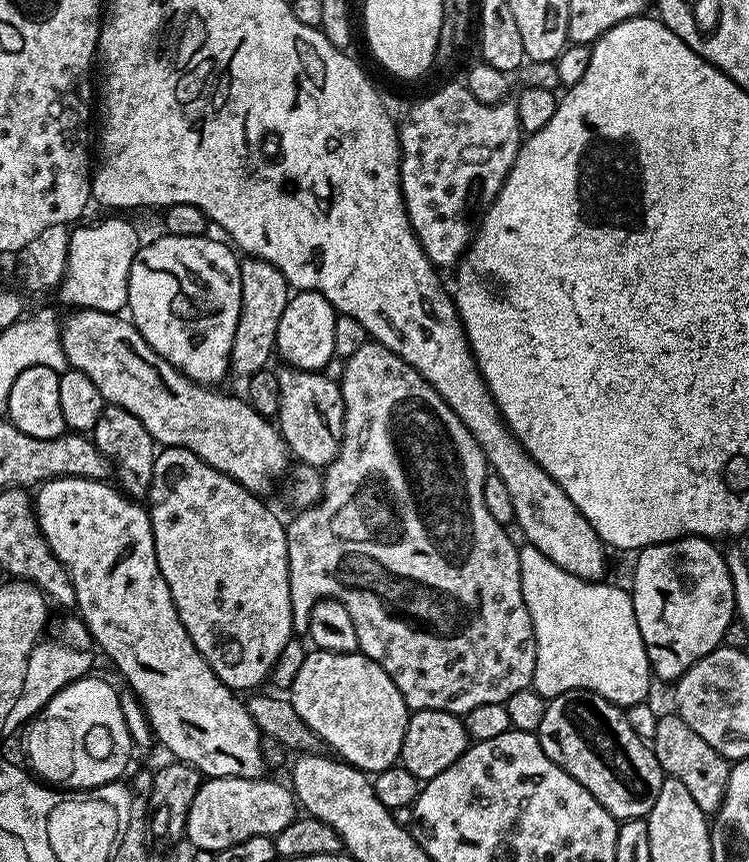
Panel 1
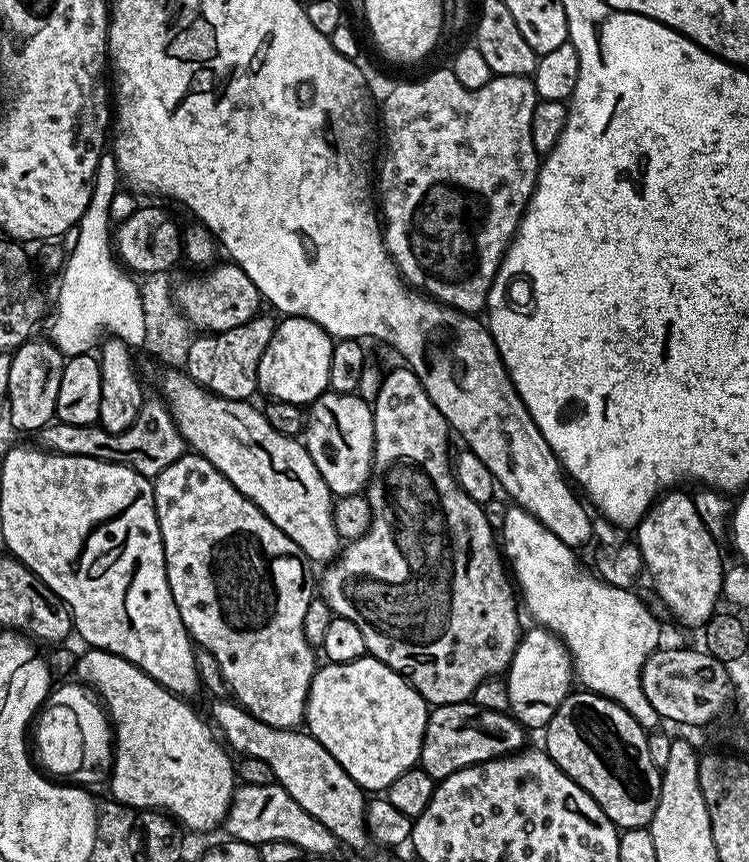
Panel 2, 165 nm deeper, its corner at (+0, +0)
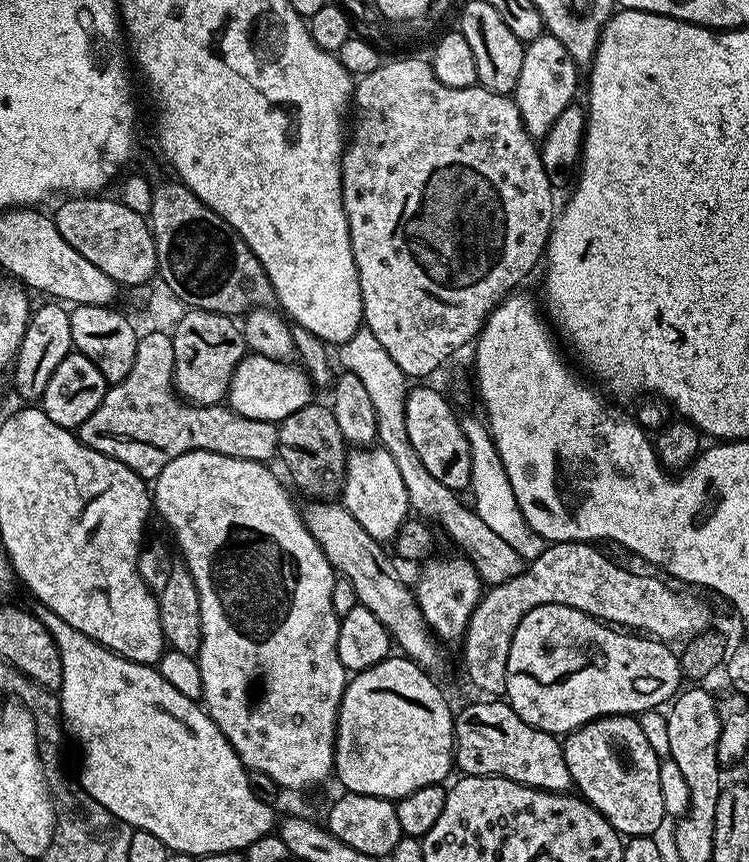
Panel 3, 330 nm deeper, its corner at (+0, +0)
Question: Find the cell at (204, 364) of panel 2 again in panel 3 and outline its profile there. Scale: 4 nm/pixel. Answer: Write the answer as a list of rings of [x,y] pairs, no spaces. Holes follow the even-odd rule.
[[[189,307],[184,316],[176,321],[176,328],[170,333],[174,342],[174,370],[172,382],[177,392],[189,404],[201,406],[216,406],[228,395],[228,387],[232,381],[234,370],[238,362],[242,362],[246,355],[246,345],[241,325],[231,316],[222,313],[207,312],[204,309]]]

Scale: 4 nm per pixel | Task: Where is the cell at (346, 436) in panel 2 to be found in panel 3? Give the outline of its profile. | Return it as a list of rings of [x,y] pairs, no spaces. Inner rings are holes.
[[[369,446],[356,448],[347,453],[345,462],[345,478],[342,491],[342,503],[350,514],[378,541],[395,541],[400,535],[400,528],[409,519],[410,509],[406,482],[402,482],[402,474],[394,463],[394,458],[384,448]]]

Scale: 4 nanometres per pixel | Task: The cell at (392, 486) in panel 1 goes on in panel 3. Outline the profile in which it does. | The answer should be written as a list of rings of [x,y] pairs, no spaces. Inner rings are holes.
[[[463,555],[448,556],[445,560],[432,558],[423,565],[424,577],[414,584],[416,600],[429,628],[441,641],[459,641],[468,629],[470,618],[482,595],[482,579],[470,559]]]

